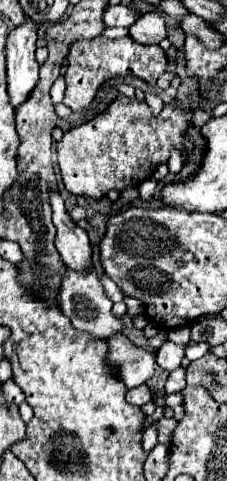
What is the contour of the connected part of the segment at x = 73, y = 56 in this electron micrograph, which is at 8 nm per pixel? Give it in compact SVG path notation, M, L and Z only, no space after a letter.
M96 36L92 40L78 40L78 44L72 44L68 54L68 68L64 76L66 94L62 102L72 110L82 110L92 102L100 84L118 74L138 76L150 86L156 86L156 80L166 72L166 64L166 52L160 46L142 46L134 42L130 36L118 40L108 40L104 36Z

